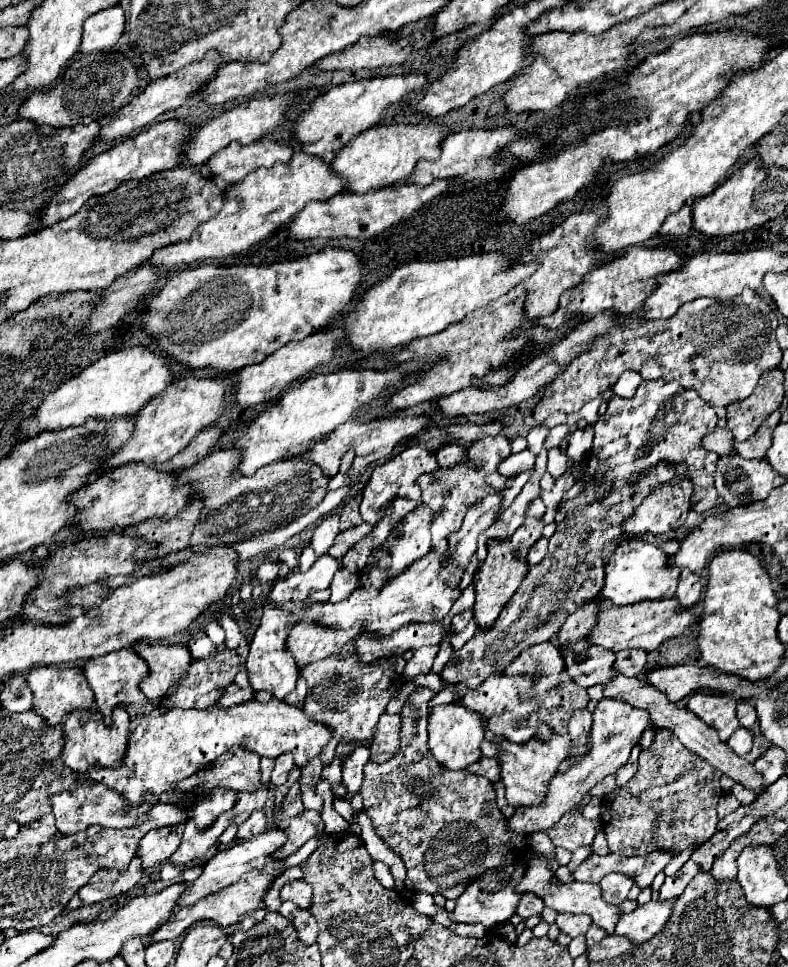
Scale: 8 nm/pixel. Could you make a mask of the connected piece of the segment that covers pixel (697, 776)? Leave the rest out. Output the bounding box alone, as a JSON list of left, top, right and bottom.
[600,729,722,857]

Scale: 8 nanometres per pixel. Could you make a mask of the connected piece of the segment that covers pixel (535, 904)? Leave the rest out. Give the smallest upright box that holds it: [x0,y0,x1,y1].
[516,893,544,919]

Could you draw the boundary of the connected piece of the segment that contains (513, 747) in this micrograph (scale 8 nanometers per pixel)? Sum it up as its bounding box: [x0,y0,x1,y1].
[500,735,570,807]

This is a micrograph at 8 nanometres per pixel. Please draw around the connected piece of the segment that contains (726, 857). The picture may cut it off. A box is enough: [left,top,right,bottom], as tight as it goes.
[712,837,742,881]

